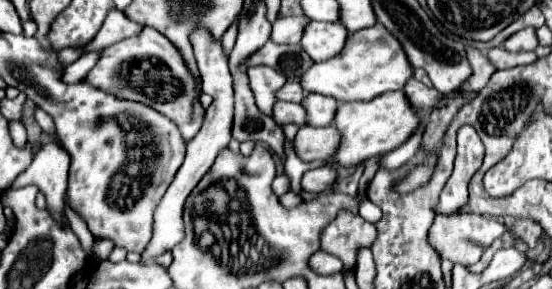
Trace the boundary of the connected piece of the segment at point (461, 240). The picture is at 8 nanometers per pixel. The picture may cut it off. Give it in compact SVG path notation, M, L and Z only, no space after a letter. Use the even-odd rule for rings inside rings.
M439 214L429 230L429 242L441 254L441 258L447 258L463 266L471 266L479 262L485 246L491 246L493 240L497 240L505 232L509 232L509 228L495 218L477 216L477 214L451 214L451 216Z

